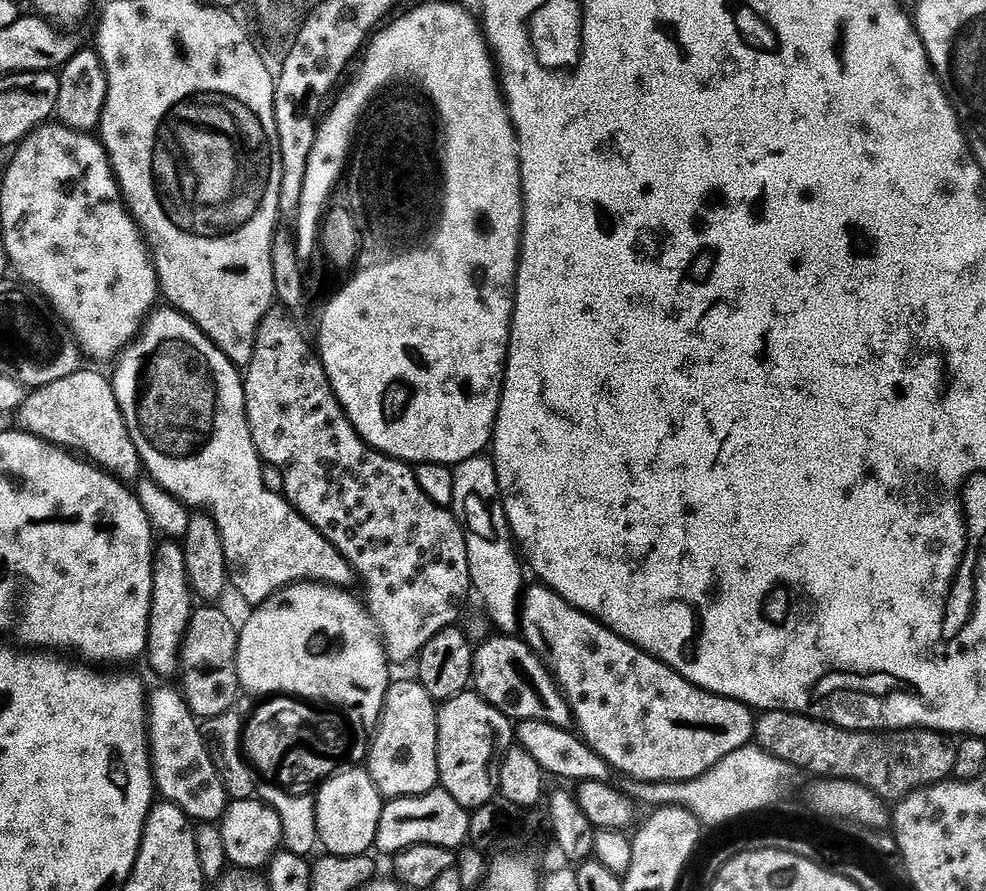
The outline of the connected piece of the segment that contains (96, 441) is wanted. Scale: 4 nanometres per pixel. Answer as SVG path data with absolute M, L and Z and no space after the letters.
M81 370L70 378L50 382L50 386L31 389L18 409L19 416L19 427L31 436L87 458L101 469L118 474L121 481L141 479L142 461L128 432L126 414L120 408L113 381L102 373Z

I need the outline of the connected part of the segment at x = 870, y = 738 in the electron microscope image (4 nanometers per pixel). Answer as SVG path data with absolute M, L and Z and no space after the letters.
M765 712L757 719L755 743L787 766L813 776L853 780L868 788L881 801L899 802L920 788L945 783L952 776L956 744L947 735L927 730L855 732L800 716L797 712Z

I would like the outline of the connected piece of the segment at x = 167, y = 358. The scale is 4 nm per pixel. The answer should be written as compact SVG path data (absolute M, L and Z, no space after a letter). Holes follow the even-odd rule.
M164 306L164 309L162 308L151 313L150 319L143 329L142 339L139 341L139 344L141 343L141 358L152 360L148 364L148 369L144 372L144 378L140 373L139 366L136 364L130 365L129 368L124 368L122 375L127 380L133 380L137 385L142 380L142 387L152 388L154 390L154 398L158 400L158 396L162 398L162 394L158 392L158 388L162 384L164 384L164 394L168 396L170 392L174 394L174 392L184 392L184 388L194 388L198 374L202 374L200 378L204 382L208 382L210 380L206 376L206 374L210 374L208 370L220 370L220 374L216 374L216 378L220 378L220 380L222 380L222 370L226 370L226 378L224 380L230 380L230 388L232 388L234 396L232 396L232 400L230 400L230 396L226 396L228 394L228 382L226 382L220 388L222 396L224 396L224 412L218 416L218 428L222 428L222 430L218 430L216 438L212 440L214 446L210 450L210 460L206 458L206 468L202 468L198 472L198 476L202 478L202 486L198 488L198 492L196 490L190 492L188 506L196 510L210 507L208 505L212 506L210 510L216 517L217 526L220 527L226 562L232 575L230 580L231 587L233 589L236 587L240 591L241 598L248 603L248 606L255 606L257 604L264 604L276 592L281 592L289 584L297 582L325 582L333 586L352 586L348 584L358 580L358 576L344 555L313 524L306 522L303 516L293 509L292 505L288 503L281 493L268 492L266 490L264 485L265 465L256 453L256 447L252 441L252 431L248 425L248 411L244 401L244 382L241 369L233 364L228 359L228 355L193 320L188 319L183 312L171 306ZM224 428L236 428L236 434L224 432Z

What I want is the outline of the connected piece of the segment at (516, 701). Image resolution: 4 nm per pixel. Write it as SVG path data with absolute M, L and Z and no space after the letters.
M496 634L490 639L485 639L485 644L481 648L479 645L472 657L472 684L476 695L513 722L552 716L552 712L556 712L556 692L552 692L552 684L548 684L549 676L536 668L540 656L532 660L536 655L532 645L512 634Z

